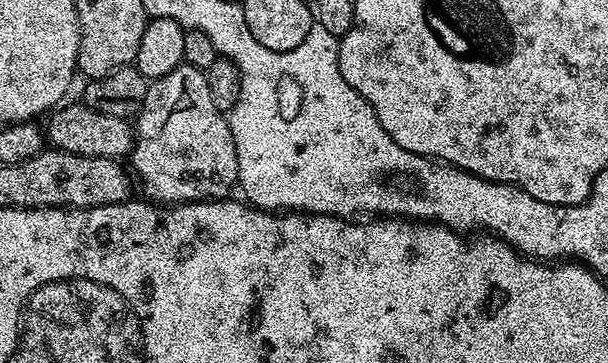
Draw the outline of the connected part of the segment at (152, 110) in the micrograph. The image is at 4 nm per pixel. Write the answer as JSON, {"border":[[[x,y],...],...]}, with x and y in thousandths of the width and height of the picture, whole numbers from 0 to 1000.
{"border":[[[298,179],[286,201],[273,201],[273,212],[245,226],[240,278],[220,328],[215,438],[215,468],[237,490],[237,526],[243,534],[238,540],[258,565],[332,559],[337,548],[373,548],[383,534],[382,515],[385,526],[395,490],[385,377],[370,309],[352,289],[334,193]]]}

